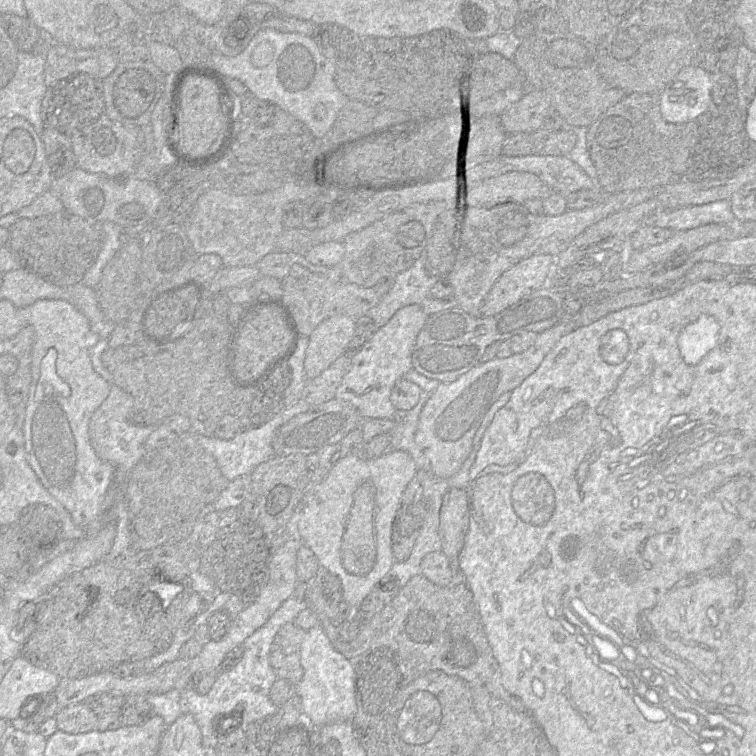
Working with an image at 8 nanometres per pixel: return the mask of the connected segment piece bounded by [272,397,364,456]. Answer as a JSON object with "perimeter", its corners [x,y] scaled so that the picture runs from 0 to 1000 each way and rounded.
{"perimeter":[[[442,525],[374,561],[361,581],[364,601],[365,603],[414,601],[431,590],[448,587],[466,569],[478,565],[480,557],[480,550],[468,537]]]}

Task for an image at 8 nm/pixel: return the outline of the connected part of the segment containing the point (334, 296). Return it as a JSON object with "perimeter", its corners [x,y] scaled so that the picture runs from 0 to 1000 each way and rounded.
{"perimeter":[[[389,349],[372,373],[374,390],[369,394],[384,407],[398,446],[409,446],[427,423],[439,418],[459,417],[472,422],[487,417],[487,411],[497,405],[507,393],[493,380],[475,378],[455,369],[437,370],[396,349]]]}

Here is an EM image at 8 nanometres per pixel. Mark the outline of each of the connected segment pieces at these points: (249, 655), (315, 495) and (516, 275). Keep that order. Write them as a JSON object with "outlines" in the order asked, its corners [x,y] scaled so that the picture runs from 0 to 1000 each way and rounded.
{"outlines":[[[[388,788],[377,795],[347,829],[321,849],[317,874],[304,888],[291,888],[274,918],[266,919],[258,911],[246,909],[216,918],[194,919],[204,946],[212,947],[221,960],[230,956],[239,944],[254,946],[265,963],[267,984],[276,989],[286,989],[291,978],[283,967],[283,950],[287,962],[296,963],[299,950],[304,954],[304,966],[315,960],[324,967],[329,958],[364,946],[369,935],[358,927],[356,917],[368,896],[357,878],[358,853],[369,832],[380,824],[388,824],[393,813],[405,804],[402,795]]],[[[515,594],[500,606],[487,607],[463,599],[450,604],[431,631],[409,644],[389,680],[389,705],[418,735],[423,750],[444,761],[454,776],[454,795],[474,804],[493,778],[515,759],[521,745],[519,729],[520,692],[532,669],[532,656],[550,631],[553,619],[536,597]]],[[[712,336],[689,344],[669,357],[652,377],[636,405],[636,417],[640,419],[656,417],[694,392],[721,380],[726,374],[726,358],[734,340],[726,336]]]]}

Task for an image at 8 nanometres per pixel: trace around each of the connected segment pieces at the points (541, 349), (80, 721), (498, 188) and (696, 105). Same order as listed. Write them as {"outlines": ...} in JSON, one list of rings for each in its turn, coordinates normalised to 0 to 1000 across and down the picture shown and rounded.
{"outlines":[[[[747,421],[712,442],[706,455],[696,464],[635,480],[602,504],[582,507],[556,546],[549,574],[549,585],[562,601],[571,627],[594,632],[608,622],[624,597],[627,575],[649,536],[665,520],[685,512],[713,485],[734,455],[763,433],[759,423]]],[[[112,930],[79,938],[71,950],[77,966],[90,971],[115,970],[127,966],[131,951]]],[[[677,226],[638,241],[622,243],[607,259],[602,261],[599,269],[611,272],[651,275],[671,267],[693,269],[706,262],[720,263],[728,254],[726,247],[710,231],[701,228]]],[[[925,87],[901,91],[872,124],[877,155],[888,163],[905,163],[942,146],[944,108],[946,98]]]]}

